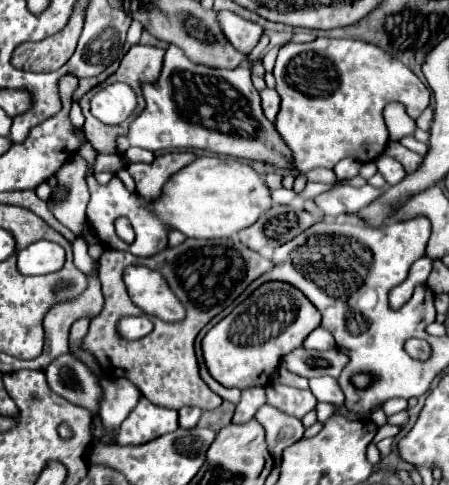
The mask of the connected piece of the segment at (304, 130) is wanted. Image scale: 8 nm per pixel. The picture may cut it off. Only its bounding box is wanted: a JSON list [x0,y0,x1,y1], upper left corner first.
[274,38,430,174]

